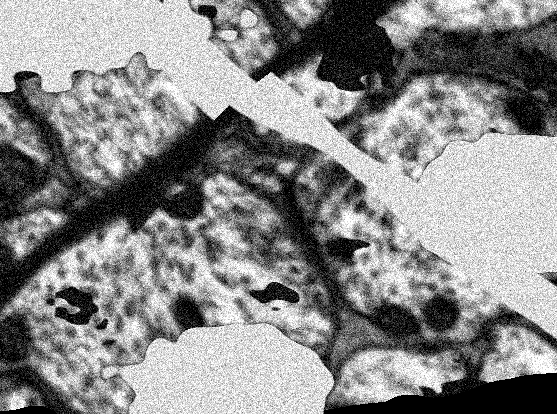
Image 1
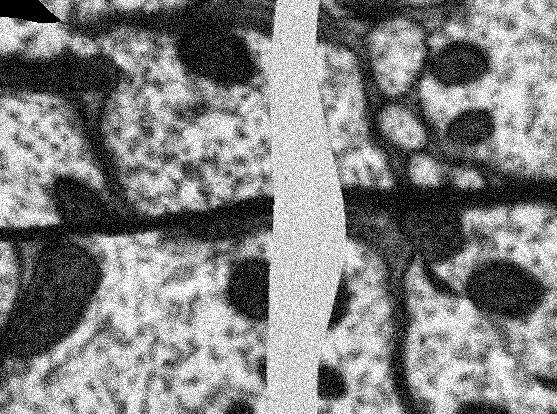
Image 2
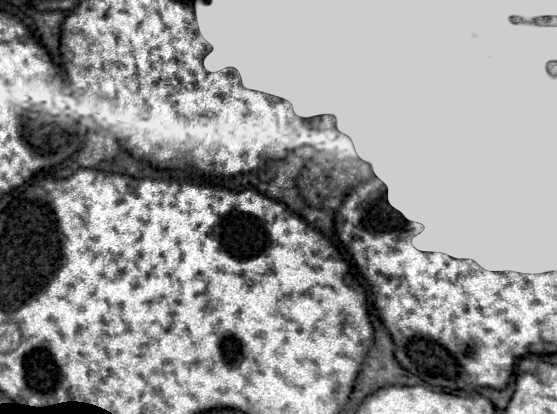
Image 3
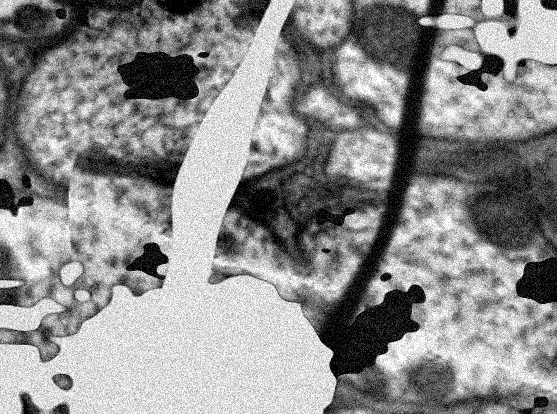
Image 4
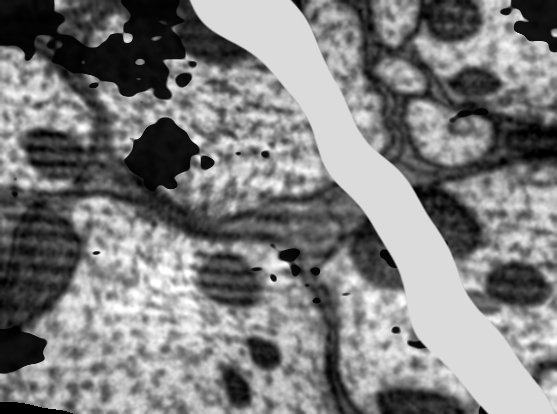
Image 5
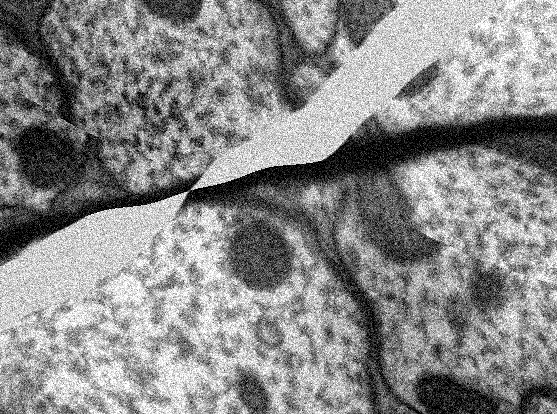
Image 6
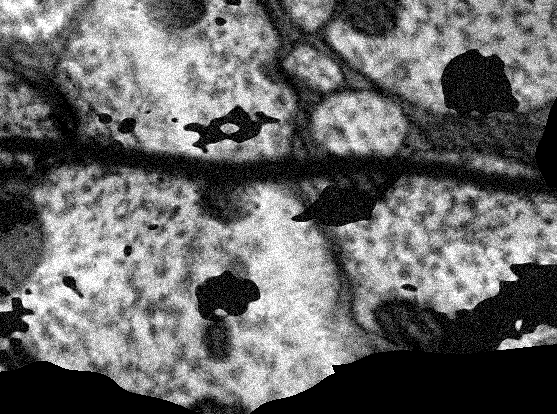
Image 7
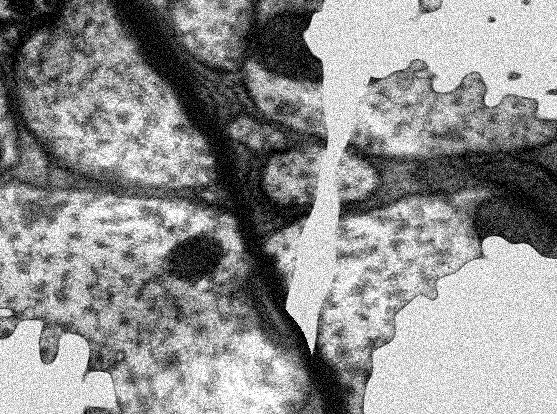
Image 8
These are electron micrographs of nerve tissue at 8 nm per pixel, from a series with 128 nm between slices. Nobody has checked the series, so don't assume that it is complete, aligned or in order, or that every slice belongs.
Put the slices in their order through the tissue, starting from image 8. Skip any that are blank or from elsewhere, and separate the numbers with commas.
8, 4, 1, 3, 7, 6, 5, 2

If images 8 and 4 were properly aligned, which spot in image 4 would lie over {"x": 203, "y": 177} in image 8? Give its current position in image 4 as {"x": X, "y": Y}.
{"x": 165, "y": 152}

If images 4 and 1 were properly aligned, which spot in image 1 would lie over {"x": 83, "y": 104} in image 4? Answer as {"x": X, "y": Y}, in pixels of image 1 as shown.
{"x": 87, "y": 109}

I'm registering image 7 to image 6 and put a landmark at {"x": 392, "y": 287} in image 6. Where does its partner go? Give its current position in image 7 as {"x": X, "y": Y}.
{"x": 358, "y": 230}

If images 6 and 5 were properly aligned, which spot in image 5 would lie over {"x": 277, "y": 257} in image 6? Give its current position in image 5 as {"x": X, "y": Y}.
{"x": 240, "y": 276}

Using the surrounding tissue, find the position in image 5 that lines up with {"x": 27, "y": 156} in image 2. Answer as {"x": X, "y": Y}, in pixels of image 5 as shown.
{"x": 17, "y": 117}

